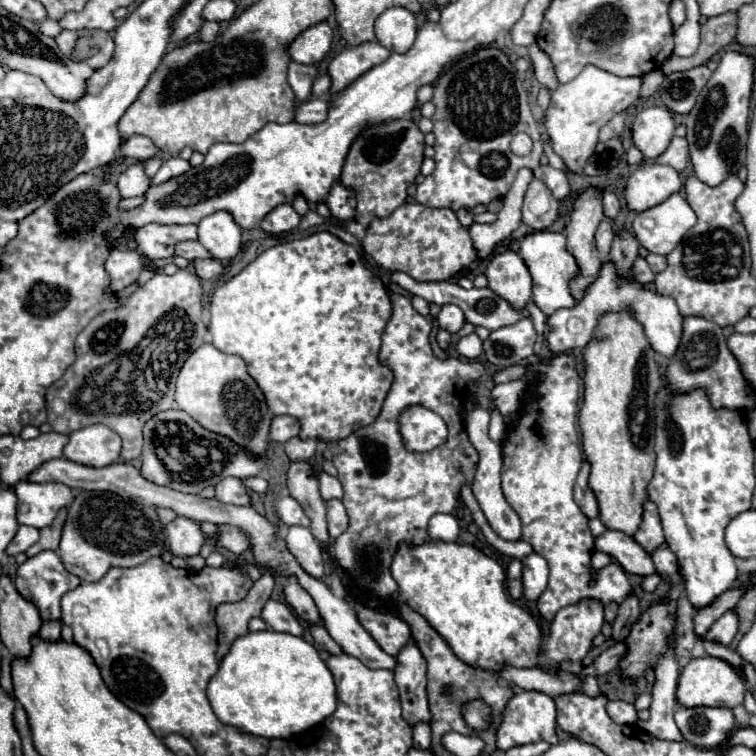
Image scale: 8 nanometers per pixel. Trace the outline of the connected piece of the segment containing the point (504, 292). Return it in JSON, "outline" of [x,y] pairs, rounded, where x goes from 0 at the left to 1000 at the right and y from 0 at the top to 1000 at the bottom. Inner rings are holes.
{"outline":[[[672,331],[653,339],[640,362],[646,368],[646,381],[675,399],[677,407],[690,410],[704,394],[701,360],[683,333]]]}

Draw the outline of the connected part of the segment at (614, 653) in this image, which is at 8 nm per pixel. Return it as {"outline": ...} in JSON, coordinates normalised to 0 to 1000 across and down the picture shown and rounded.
{"outline":[[[817,849],[812,854],[807,854],[804,860],[799,860],[783,881],[778,884],[770,884],[770,892],[778,894],[778,892],[786,892],[786,894],[794,894],[794,892],[802,892],[807,886],[812,886],[820,876],[820,870],[825,870],[825,865],[831,865],[831,854],[825,849]]]}

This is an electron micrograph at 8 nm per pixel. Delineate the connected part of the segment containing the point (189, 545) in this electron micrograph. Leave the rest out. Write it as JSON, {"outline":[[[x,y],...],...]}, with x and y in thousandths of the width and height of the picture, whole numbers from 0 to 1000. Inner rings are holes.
{"outline":[[[243,683],[220,693],[220,714],[228,735],[235,735],[235,738],[254,738],[265,733],[265,725],[270,720],[265,693]]]}

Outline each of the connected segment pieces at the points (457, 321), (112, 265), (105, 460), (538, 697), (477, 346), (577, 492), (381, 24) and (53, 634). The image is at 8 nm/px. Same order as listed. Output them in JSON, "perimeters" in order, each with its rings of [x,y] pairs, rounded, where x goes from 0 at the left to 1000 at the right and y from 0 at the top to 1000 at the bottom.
{"perimeters":[[[[587,402],[579,415],[579,431],[590,439],[606,439],[614,431],[614,415],[603,402]]],[[[159,325],[146,328],[146,339],[138,347],[138,354],[146,365],[146,381],[140,381],[140,384],[159,386],[167,378],[172,378],[190,357],[190,349],[193,349],[190,339],[180,331],[169,331],[169,328],[159,328]]],[[[138,561],[106,566],[90,577],[85,603],[114,616],[143,616],[159,608],[159,577]]],[[[693,913],[688,918],[683,918],[667,942],[667,955],[659,963],[659,989],[661,992],[672,992],[680,987],[690,987],[690,984],[701,984],[701,981],[714,981],[722,979],[725,984],[735,984],[738,974],[735,974],[735,934],[733,934],[733,923],[728,923],[720,915],[701,915]]],[[[624,439],[624,442],[614,444],[614,447],[606,452],[603,463],[606,463],[611,471],[627,476],[627,474],[632,474],[632,471],[638,468],[638,450],[630,444],[630,439]]],[[[775,608],[767,619],[767,627],[765,627],[765,635],[759,643],[759,661],[778,685],[788,685],[794,680],[794,675],[791,675],[791,661],[778,643],[778,627],[780,627],[780,611]]],[[[516,11],[505,16],[495,32],[497,53],[516,69],[537,69],[550,50],[550,21],[537,11]]],[[[74,820],[58,823],[56,833],[53,833],[53,844],[63,847],[63,849],[77,849],[79,847],[79,823],[74,823]]]]}

